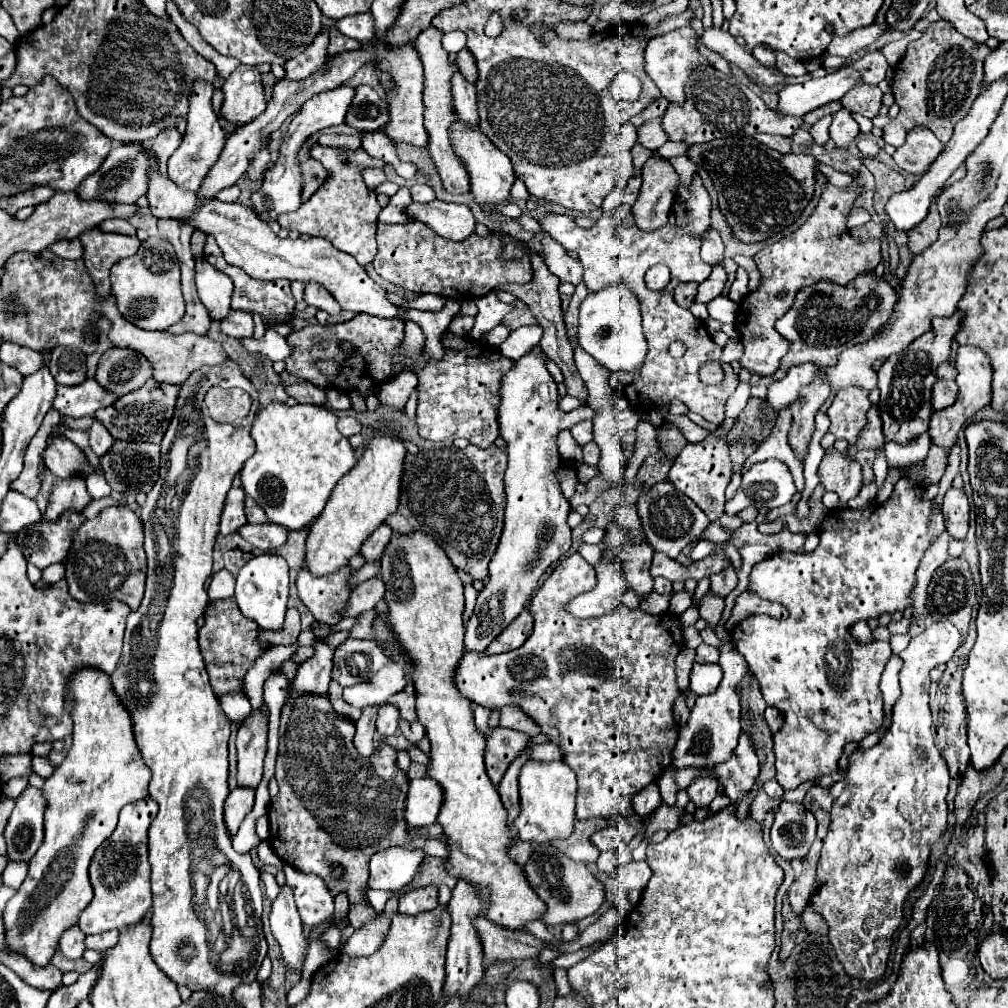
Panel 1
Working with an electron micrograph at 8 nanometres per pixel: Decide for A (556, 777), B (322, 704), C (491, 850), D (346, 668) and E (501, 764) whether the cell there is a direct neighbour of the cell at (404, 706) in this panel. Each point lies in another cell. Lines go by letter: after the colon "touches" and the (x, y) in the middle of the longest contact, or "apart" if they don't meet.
A: apart
B: apart
C: touches (416, 696)
D: apart
E: apart

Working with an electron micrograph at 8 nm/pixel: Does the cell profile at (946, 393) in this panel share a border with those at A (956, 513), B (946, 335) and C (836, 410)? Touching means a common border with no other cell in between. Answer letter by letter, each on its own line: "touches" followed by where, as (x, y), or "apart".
A: apart
B: touches (930, 395)
C: apart

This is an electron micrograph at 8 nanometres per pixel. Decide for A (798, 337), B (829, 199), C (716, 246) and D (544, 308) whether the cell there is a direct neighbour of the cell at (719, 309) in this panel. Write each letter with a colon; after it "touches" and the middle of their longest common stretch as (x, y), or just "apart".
A: apart
B: touches (736, 313)
C: apart
D: apart

